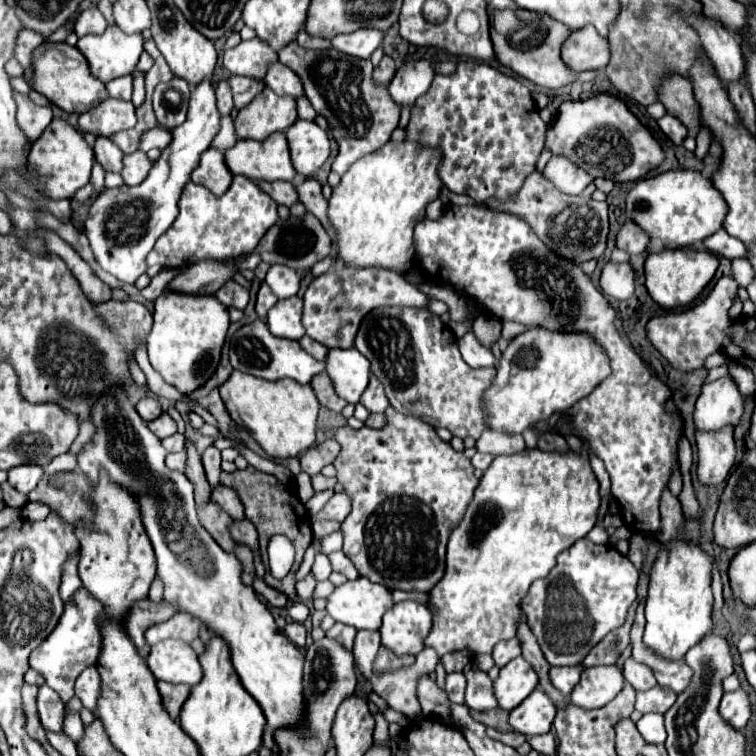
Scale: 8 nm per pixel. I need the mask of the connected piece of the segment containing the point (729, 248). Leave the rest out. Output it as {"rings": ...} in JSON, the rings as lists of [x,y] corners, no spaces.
{"rings":[[[719,229],[715,235],[707,237],[703,243],[705,243],[705,247],[707,247],[711,253],[723,255],[723,257],[727,257],[729,261],[731,261],[731,259],[737,259],[737,257],[747,257],[745,245],[741,245],[741,241],[737,241],[737,239],[731,237],[729,233],[725,233],[725,229]]]}

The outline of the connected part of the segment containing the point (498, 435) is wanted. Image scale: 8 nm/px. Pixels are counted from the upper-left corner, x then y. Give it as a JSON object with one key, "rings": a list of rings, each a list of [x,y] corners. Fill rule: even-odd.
{"rings":[[[485,429],[483,435],[477,439],[477,451],[479,453],[491,453],[491,455],[507,455],[507,453],[519,453],[523,451],[523,437],[519,433],[505,435],[495,429]]]}

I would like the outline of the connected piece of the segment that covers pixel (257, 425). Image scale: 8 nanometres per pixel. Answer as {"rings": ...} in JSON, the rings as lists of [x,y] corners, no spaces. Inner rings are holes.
{"rings":[[[233,371],[231,377],[219,387],[219,391],[231,419],[239,427],[249,431],[257,439],[257,443],[267,451],[269,457],[297,457],[301,451],[313,445],[319,401],[309,385],[301,385],[293,379],[261,381],[249,373]]]}

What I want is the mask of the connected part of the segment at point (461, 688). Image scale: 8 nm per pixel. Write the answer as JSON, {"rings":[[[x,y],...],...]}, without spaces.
{"rings":[[[449,673],[445,677],[445,691],[453,703],[463,703],[463,699],[465,699],[465,677],[461,673]]]}

